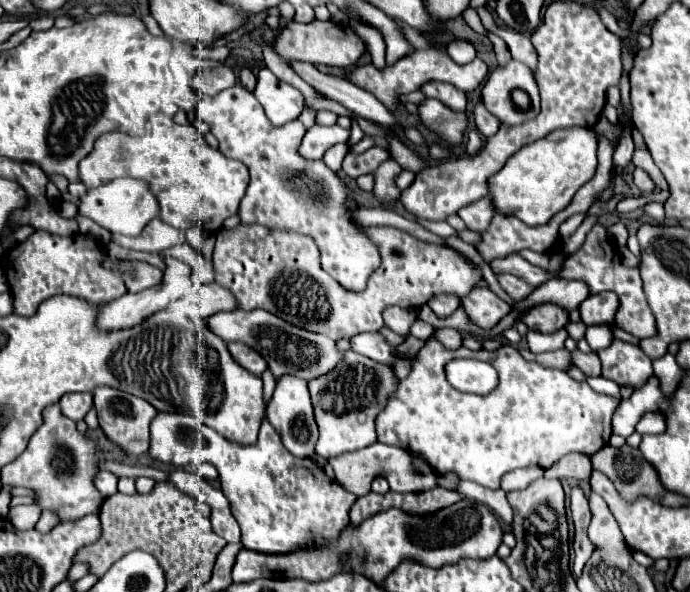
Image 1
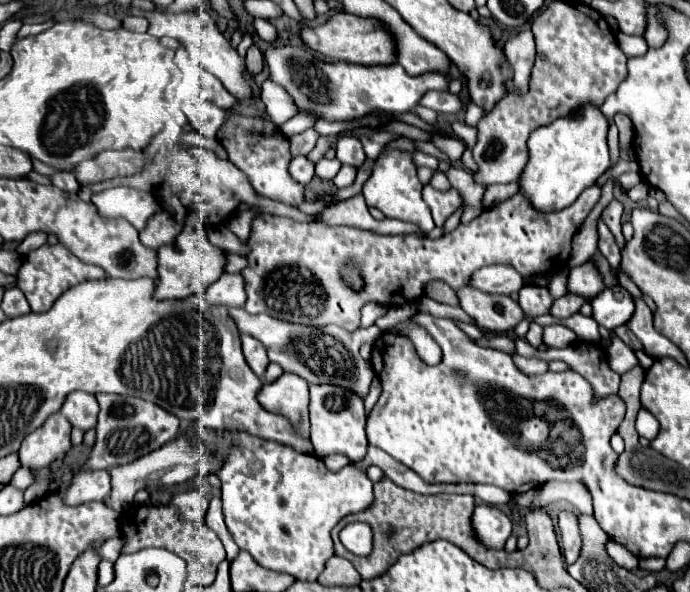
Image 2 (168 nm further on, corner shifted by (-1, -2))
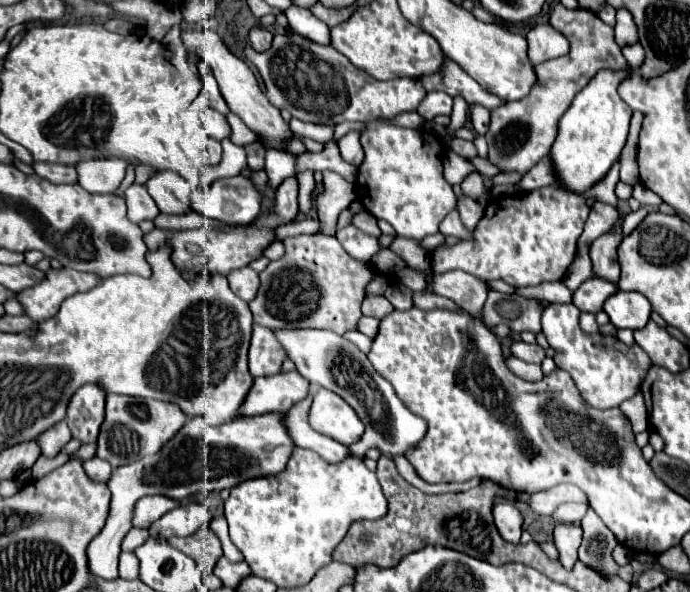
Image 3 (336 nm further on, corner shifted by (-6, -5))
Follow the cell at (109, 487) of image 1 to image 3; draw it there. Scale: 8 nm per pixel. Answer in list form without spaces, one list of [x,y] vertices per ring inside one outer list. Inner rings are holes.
[[[92,457],[92,459],[84,461],[82,465],[84,465],[84,471],[86,471],[86,475],[88,475],[92,481],[108,481],[108,479],[110,479],[112,467],[110,467],[108,463],[104,463],[104,459]]]

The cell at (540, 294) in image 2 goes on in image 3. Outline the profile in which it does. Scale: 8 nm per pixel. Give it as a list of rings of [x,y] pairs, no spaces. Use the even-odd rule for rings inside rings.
[[[550,303],[542,313],[542,333],[554,349],[554,363],[574,379],[582,399],[596,409],[612,409],[634,397],[650,369],[652,361],[638,345],[624,345],[616,337],[602,333],[584,333],[580,329],[580,311],[576,305]]]

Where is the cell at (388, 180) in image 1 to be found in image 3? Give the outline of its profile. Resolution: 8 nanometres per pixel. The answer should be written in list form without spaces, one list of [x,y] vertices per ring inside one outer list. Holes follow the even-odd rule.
[[[372,119],[364,123],[364,129],[360,133],[360,145],[364,149],[364,161],[358,167],[356,177],[356,193],[358,199],[364,199],[364,207],[368,213],[372,213],[376,219],[388,221],[398,237],[408,239],[424,239],[426,235],[438,233],[438,225],[448,215],[448,211],[456,209],[456,195],[452,191],[452,185],[442,175],[442,153],[444,143],[440,143],[442,137],[430,135],[430,131],[416,131],[398,127],[392,123],[386,123],[386,119]]]

